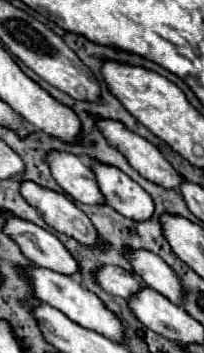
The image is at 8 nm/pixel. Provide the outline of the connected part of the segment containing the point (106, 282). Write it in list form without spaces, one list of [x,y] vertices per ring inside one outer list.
[[[112,265],[98,267],[94,273],[94,279],[106,293],[114,293],[124,299],[128,299],[130,295],[134,295],[138,289],[144,287],[144,283],[136,275]]]

